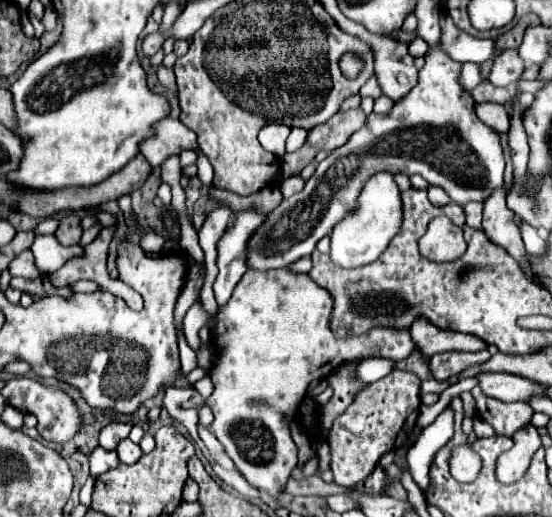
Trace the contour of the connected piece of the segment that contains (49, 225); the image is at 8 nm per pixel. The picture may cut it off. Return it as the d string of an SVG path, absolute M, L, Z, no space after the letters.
M47 218L47 220L41 220L37 226L35 226L35 234L39 236L39 234L53 234L55 230L57 230L57 224L59 224L59 220L55 220L55 218Z

